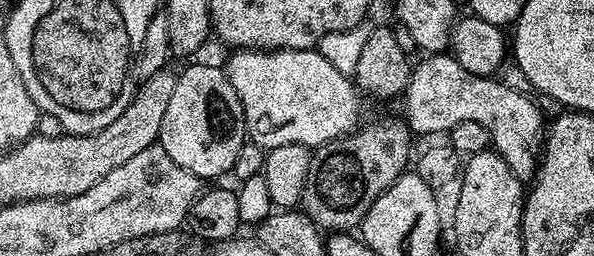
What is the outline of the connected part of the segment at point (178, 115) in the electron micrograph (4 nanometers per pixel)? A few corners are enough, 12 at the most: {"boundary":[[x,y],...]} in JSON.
{"boundary":[[223,68],[176,78],[159,144],[196,177],[234,167],[246,130]]}

